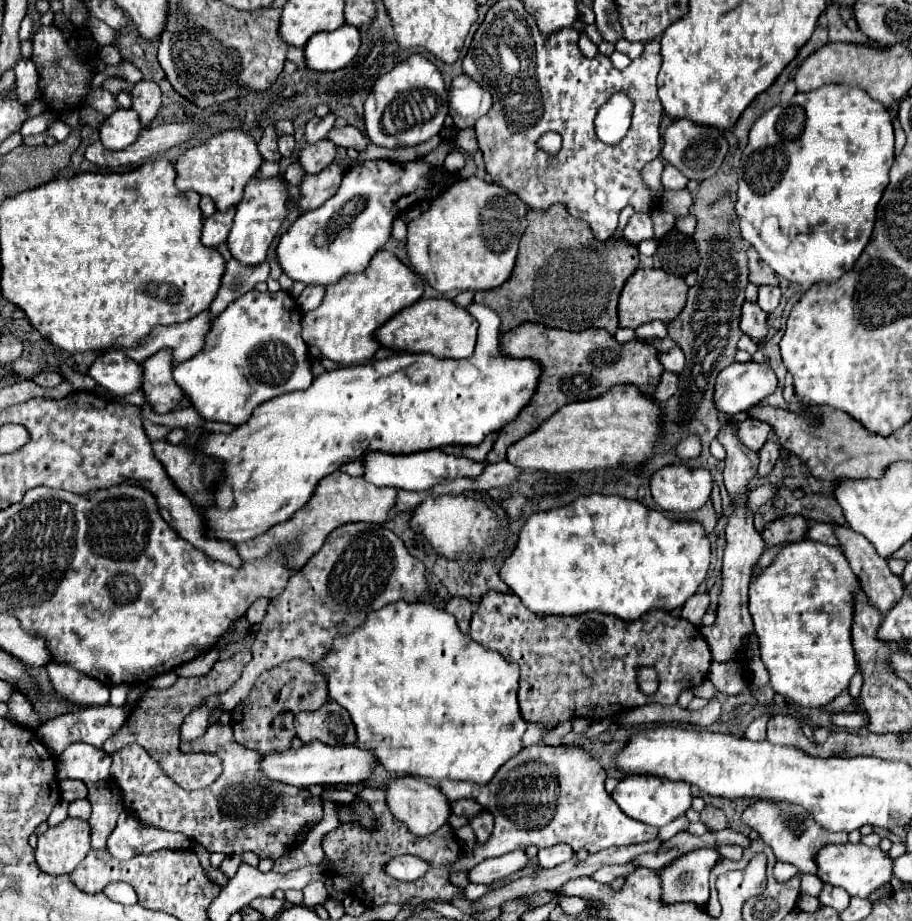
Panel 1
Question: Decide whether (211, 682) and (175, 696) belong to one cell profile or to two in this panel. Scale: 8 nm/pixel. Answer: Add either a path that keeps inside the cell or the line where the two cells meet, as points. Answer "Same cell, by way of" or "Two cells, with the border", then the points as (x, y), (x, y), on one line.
Same cell, by way of (196, 695)

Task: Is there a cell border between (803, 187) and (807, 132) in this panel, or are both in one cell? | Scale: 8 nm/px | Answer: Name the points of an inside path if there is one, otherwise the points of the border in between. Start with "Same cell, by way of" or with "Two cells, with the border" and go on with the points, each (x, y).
Same cell, by way of (803, 159)

